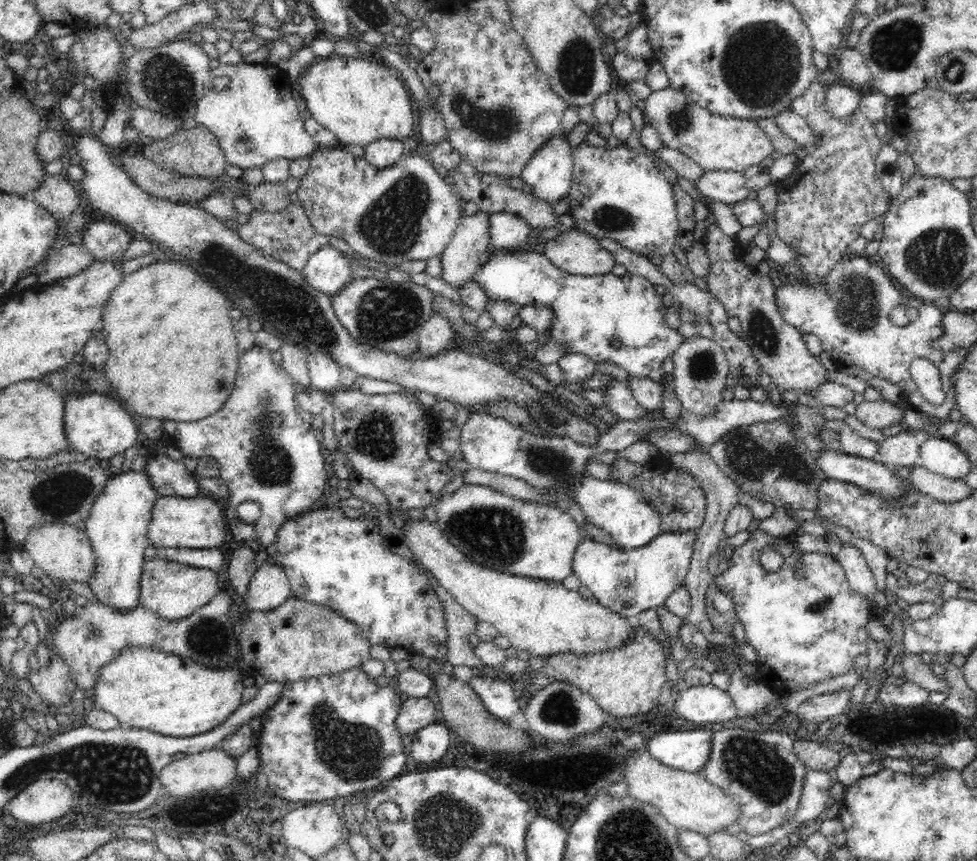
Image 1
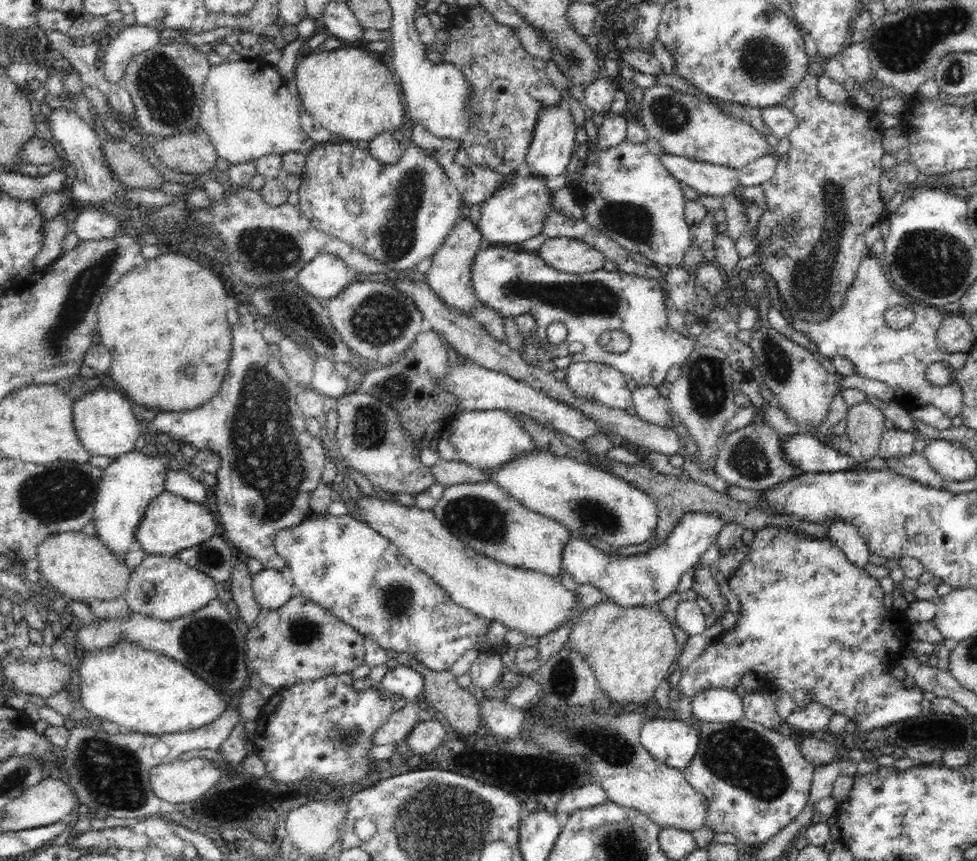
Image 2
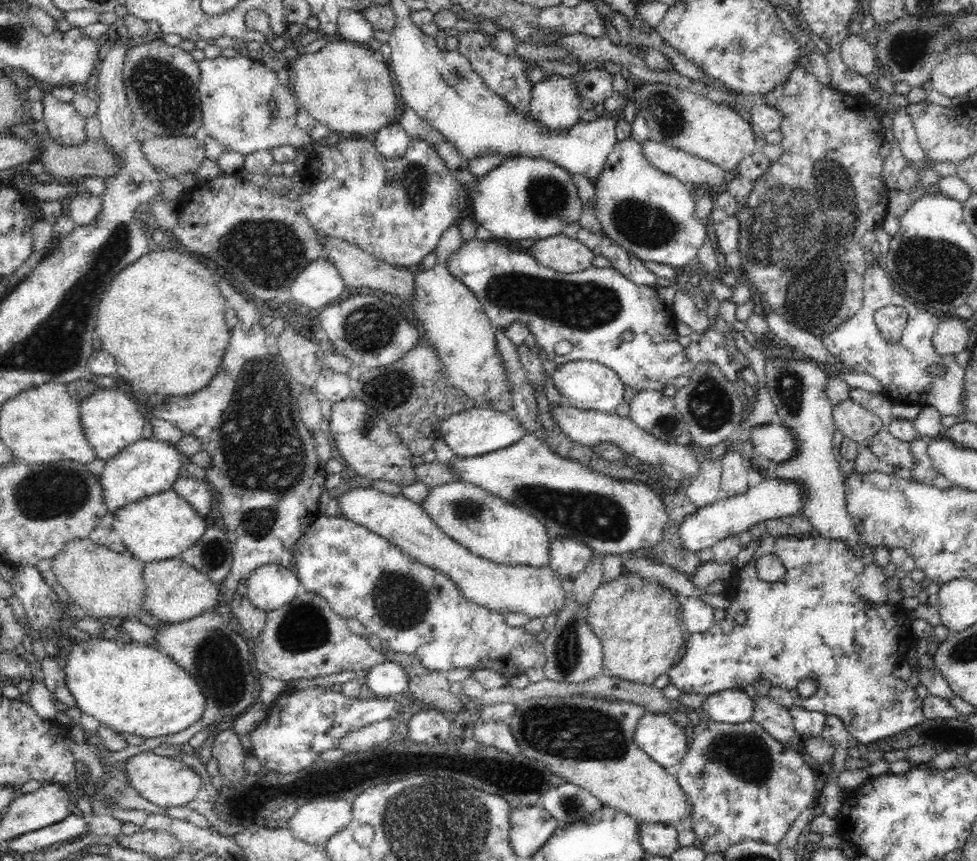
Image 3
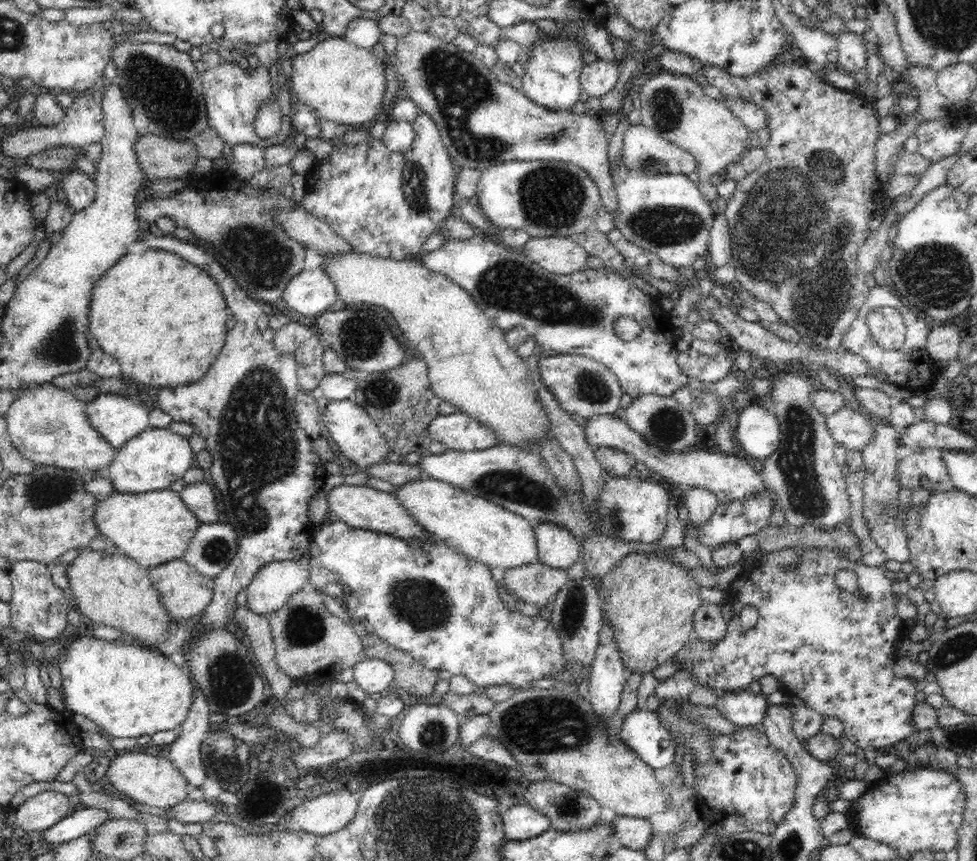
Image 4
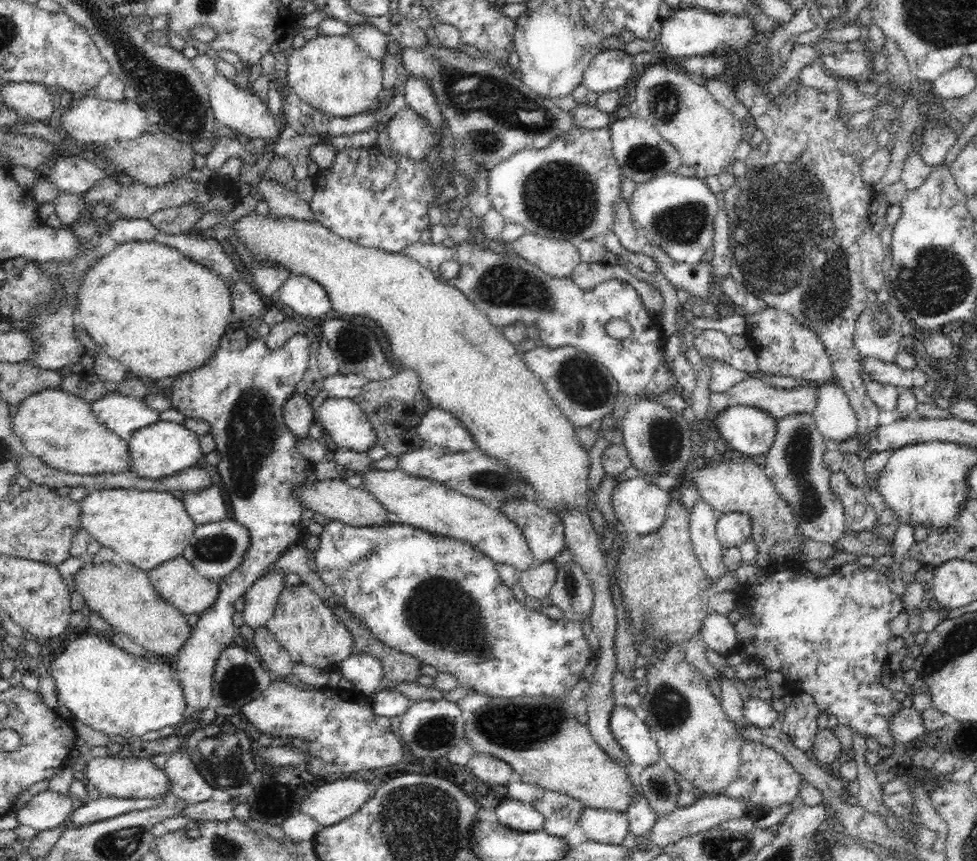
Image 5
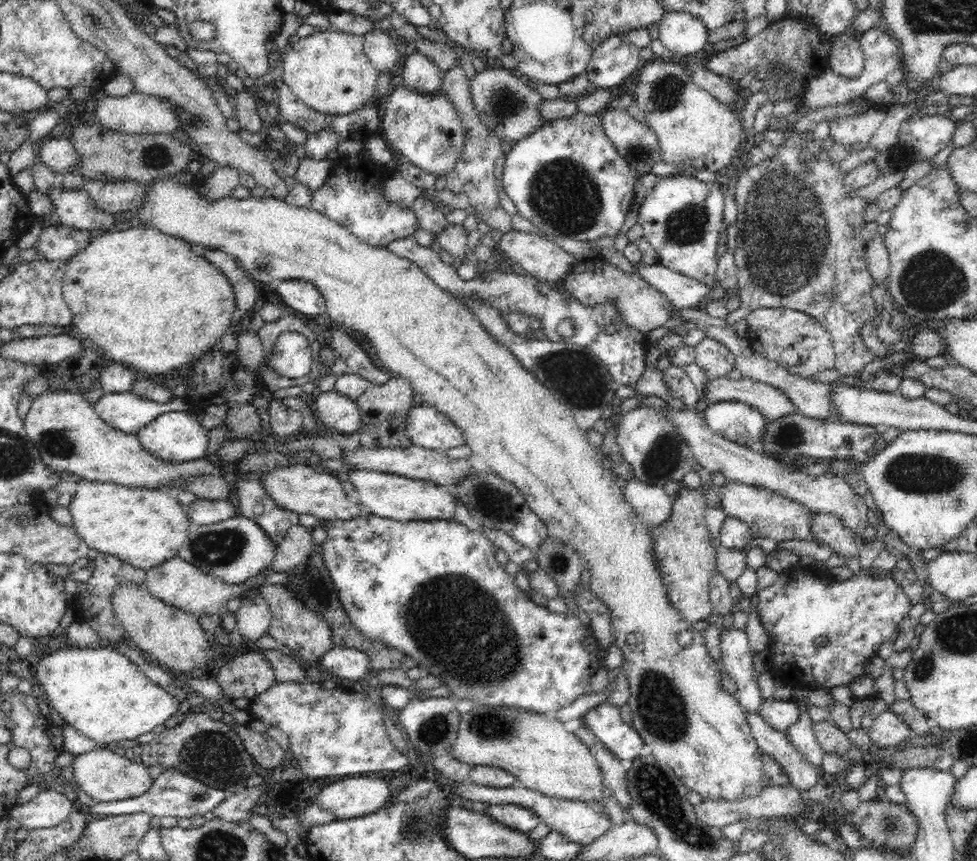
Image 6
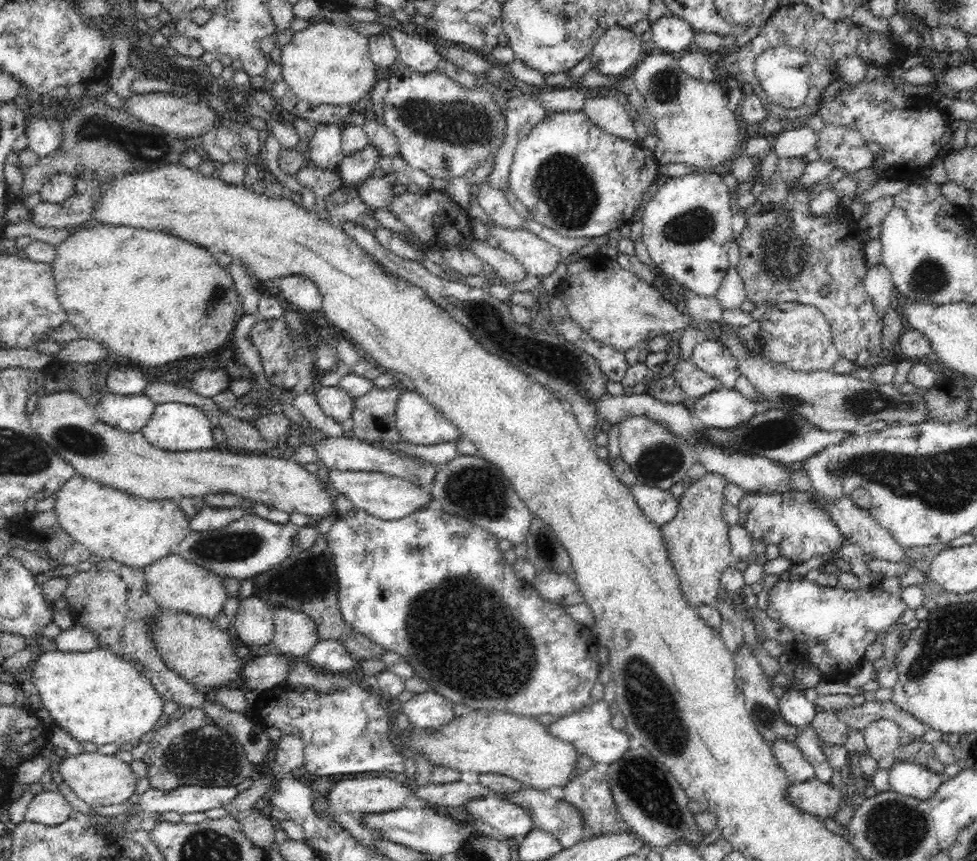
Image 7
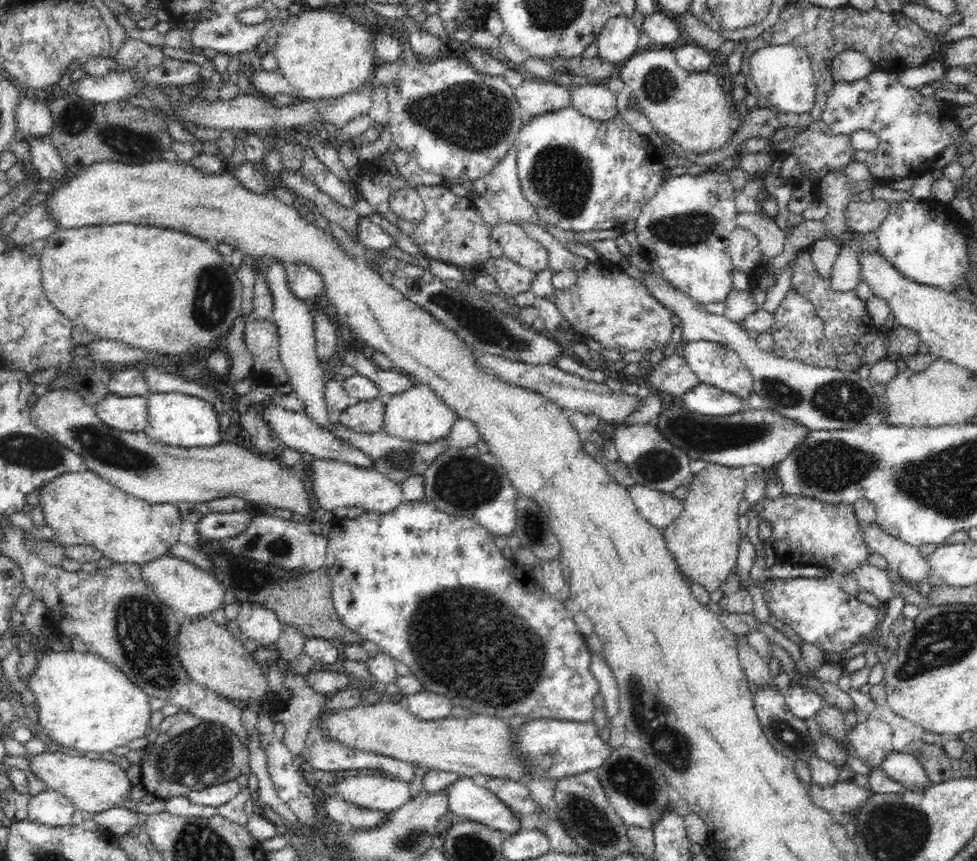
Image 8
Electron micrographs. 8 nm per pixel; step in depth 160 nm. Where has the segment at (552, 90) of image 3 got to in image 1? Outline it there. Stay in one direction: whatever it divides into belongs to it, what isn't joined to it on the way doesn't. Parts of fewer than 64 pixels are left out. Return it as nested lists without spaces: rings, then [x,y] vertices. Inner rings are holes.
[[[567,137],[550,138],[530,158],[520,178],[542,202],[558,203],[573,182],[573,148]]]

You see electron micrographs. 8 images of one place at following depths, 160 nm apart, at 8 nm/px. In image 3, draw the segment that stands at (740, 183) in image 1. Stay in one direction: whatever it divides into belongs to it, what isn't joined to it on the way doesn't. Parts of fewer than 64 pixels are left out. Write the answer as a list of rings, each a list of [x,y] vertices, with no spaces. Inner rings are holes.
[[[648,138],[642,146],[642,155],[657,170],[663,171],[687,186],[709,184],[716,191],[725,189],[726,170]]]

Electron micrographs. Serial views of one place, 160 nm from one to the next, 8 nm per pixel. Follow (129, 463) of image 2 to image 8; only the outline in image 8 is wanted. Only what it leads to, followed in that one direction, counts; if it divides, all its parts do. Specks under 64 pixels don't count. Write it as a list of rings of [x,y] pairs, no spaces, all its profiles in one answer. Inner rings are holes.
[[[180,392],[149,393],[146,397],[148,414],[144,432],[152,441],[182,449],[214,446],[222,442],[222,430],[218,423],[219,414],[210,402]]]

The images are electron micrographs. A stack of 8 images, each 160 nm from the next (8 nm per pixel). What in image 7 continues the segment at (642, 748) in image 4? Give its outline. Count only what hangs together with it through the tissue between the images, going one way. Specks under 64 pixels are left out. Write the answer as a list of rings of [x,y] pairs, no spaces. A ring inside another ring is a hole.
[[[594,700],[582,711],[559,717],[556,722],[547,726],[547,729],[552,736],[573,744],[578,757],[589,756],[594,760],[594,764],[610,764],[629,749],[630,735],[612,727],[610,706],[604,701]]]

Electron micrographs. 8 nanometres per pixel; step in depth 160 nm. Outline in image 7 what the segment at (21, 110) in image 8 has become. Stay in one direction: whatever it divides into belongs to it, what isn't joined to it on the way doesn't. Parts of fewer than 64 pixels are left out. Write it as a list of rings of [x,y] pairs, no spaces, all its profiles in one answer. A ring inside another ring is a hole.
[[[38,116],[25,126],[28,148],[34,151],[38,158],[46,158],[60,147],[63,131],[58,119],[46,120],[44,116]]]

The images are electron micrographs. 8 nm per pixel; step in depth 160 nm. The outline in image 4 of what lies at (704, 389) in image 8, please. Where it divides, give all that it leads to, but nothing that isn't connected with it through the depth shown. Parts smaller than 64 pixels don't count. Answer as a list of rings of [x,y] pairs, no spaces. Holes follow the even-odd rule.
[[[750,404],[738,411],[736,438],[742,446],[743,455],[752,461],[767,459],[780,442],[779,420],[757,404]]]

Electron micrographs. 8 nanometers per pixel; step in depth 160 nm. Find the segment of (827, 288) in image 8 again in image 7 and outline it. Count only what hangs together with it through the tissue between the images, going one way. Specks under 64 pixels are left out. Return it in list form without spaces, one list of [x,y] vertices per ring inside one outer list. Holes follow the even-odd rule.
[[[802,157],[780,159],[775,174],[771,176],[770,184],[762,185],[763,181],[759,177],[756,180],[752,180],[755,183],[751,186],[751,192],[755,198],[763,190],[767,190],[771,200],[760,212],[766,212],[766,209],[774,210],[776,224],[774,224],[772,230],[768,230],[768,234],[762,234],[758,238],[760,242],[750,242],[750,240],[742,240],[742,238],[737,239],[738,244],[740,244],[740,262],[738,261],[736,269],[743,280],[746,298],[753,302],[756,307],[765,303],[777,305],[780,302],[799,302],[806,306],[816,307],[831,326],[833,343],[840,357],[854,362],[858,352],[862,348],[867,348],[871,352],[872,361],[875,362],[884,353],[881,336],[884,316],[874,310],[873,300],[871,296],[868,296],[865,289],[867,267],[864,260],[864,243],[862,243],[862,236],[860,236],[863,232],[860,230],[858,221],[850,218],[847,208],[841,206],[830,210],[830,212],[834,211],[834,216],[831,216],[830,212],[820,214],[820,216],[811,215],[809,209],[810,200],[807,195],[809,187],[800,186],[794,188],[795,183],[804,174],[807,165],[806,158]],[[822,286],[830,287],[828,295],[820,295]]]

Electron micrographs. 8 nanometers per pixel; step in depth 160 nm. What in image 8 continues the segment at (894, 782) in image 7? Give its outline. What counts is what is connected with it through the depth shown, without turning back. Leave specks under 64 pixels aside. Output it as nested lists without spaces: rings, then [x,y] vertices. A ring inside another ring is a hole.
[[[892,751],[881,764],[888,777],[906,785],[906,790],[924,790],[932,782],[926,776],[923,766],[906,751]]]

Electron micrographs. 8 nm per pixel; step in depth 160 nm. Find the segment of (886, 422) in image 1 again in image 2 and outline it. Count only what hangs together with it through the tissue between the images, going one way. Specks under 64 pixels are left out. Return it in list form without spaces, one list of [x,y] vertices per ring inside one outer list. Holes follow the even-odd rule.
[[[869,401],[849,406],[846,413],[845,435],[858,444],[865,460],[878,455],[882,433],[885,431],[885,414]]]

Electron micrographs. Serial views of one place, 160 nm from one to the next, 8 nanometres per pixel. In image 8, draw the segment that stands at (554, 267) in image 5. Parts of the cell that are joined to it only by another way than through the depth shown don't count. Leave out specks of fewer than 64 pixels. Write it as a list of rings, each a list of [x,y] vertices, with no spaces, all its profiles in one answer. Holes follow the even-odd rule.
[[[499,221],[491,230],[491,239],[502,246],[504,257],[533,273],[548,266],[548,250],[536,240],[528,238],[520,225]]]

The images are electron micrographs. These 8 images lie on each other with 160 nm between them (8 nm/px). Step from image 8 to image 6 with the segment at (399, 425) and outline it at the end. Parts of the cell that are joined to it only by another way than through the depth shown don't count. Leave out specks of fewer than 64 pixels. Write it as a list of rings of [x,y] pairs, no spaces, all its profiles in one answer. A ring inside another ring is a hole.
[[[424,402],[408,411],[406,432],[414,446],[428,450],[447,452],[465,444],[463,434],[454,422]]]

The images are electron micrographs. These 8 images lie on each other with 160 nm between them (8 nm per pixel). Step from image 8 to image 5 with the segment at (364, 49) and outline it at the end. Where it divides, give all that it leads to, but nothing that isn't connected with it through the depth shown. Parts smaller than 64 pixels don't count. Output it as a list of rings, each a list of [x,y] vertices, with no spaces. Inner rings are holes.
[[[319,34],[289,56],[287,85],[309,106],[338,118],[348,118],[377,107],[382,88],[382,63],[370,58],[350,35]]]

